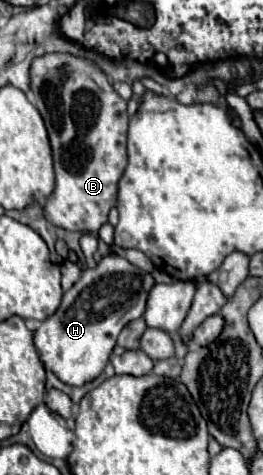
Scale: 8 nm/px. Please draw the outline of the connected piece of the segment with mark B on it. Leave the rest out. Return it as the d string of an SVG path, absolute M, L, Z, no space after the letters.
M48 53L34 59L32 69L32 93L34 103L46 123L52 151L54 151L54 171L56 189L44 203L44 211L50 223L70 231L98 233L98 229L108 221L108 211L116 207L118 181L126 171L126 129L128 113L126 101L114 91L106 75L88 59L74 57L66 53Z

